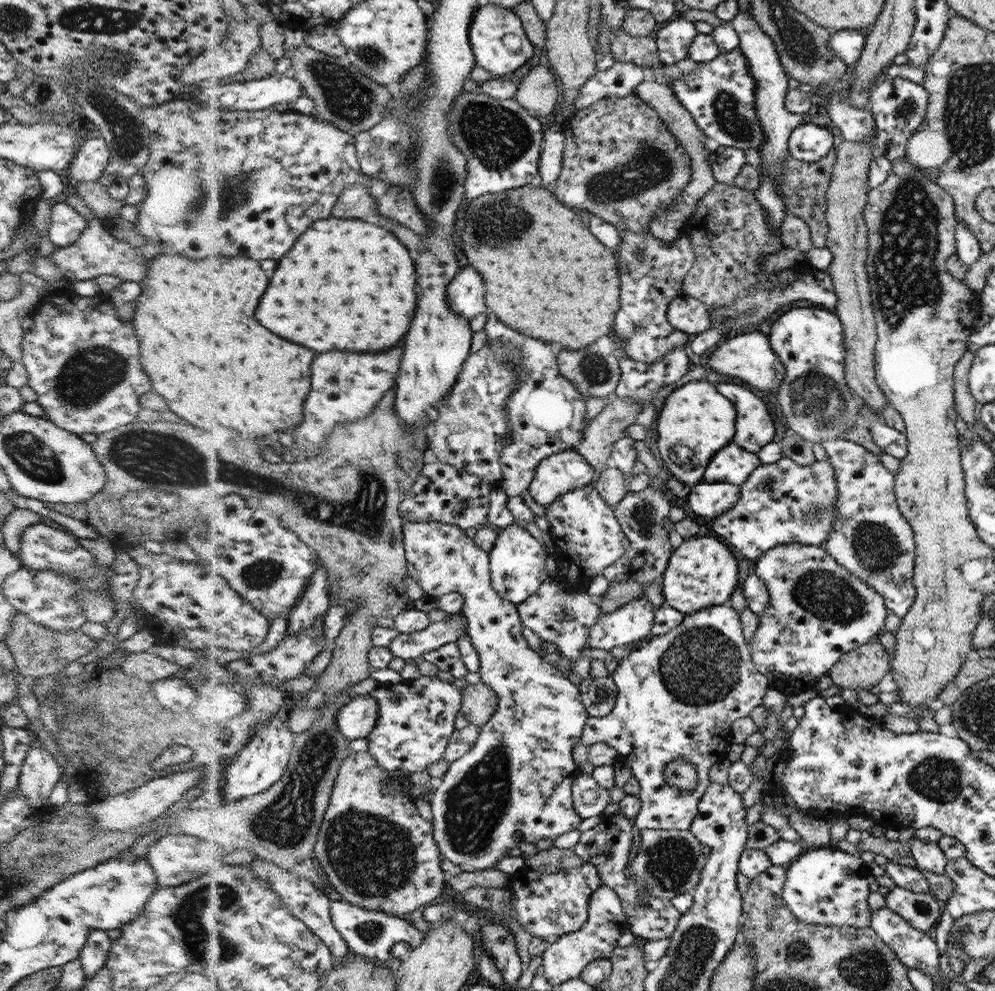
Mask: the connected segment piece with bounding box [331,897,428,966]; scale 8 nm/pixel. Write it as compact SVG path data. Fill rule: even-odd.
M338 897L335 898L331 912L335 926L348 941L353 955L361 955L378 962L388 963L388 965L396 966L399 964L399 960L392 956L396 944L405 942L412 949L416 949L418 946L423 945L428 938L428 934L422 932L420 928L416 928L414 922L410 922L406 918L399 918L382 910L369 910L369 908L354 905L350 901Z

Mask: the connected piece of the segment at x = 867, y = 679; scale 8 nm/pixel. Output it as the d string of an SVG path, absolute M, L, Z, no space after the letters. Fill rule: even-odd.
M871 641L843 654L828 675L842 689L876 689L880 680L890 675L891 657L882 642Z

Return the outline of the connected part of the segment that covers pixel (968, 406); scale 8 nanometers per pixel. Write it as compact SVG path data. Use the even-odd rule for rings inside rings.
M966 352L956 364L956 372L954 372L954 380L956 380L956 412L960 414L960 418L970 425L975 422L976 402L974 395L970 392L969 387L969 371L973 362L973 354Z

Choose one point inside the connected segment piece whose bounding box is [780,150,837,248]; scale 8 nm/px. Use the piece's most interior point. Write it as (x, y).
(804, 186)

